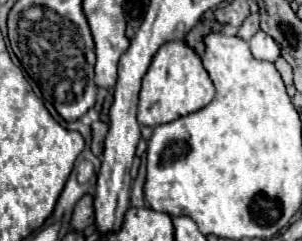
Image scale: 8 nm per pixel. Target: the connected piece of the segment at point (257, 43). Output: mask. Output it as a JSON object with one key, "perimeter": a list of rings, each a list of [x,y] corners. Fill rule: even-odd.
{"perimeter":[[[257,31],[251,39],[249,39],[249,45],[251,45],[251,53],[255,59],[263,59],[263,61],[275,61],[281,53],[279,53],[279,45],[275,43],[273,37],[269,37],[267,33],[263,31]]]}

